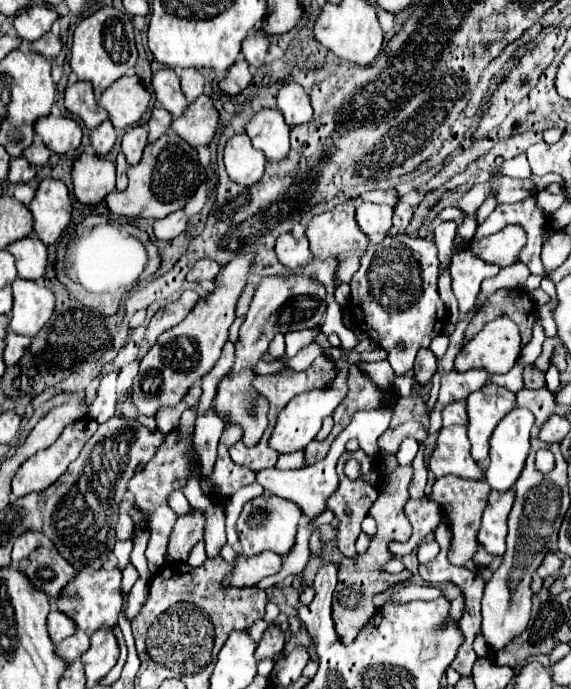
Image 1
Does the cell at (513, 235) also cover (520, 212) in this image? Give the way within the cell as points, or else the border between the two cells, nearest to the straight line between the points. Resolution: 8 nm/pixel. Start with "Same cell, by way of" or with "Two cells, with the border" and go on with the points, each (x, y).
Two cells, with the border (475, 237), (489, 236), (509, 225), (518, 224), (522, 226), (527, 235), (527, 242), (525, 248), (520, 252), (519, 261)

